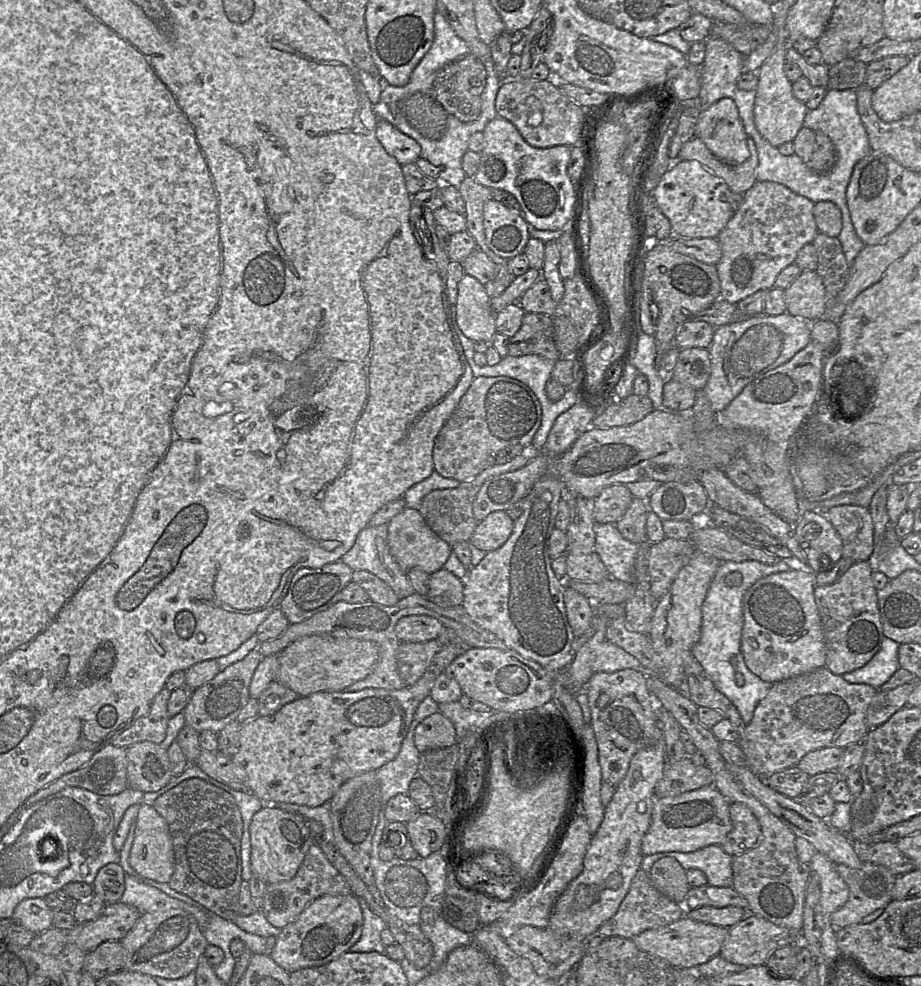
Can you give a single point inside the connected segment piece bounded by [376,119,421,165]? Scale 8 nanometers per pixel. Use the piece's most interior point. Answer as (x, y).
(403, 148)

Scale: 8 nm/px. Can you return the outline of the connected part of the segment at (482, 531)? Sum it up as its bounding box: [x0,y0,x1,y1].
[469,511,514,552]

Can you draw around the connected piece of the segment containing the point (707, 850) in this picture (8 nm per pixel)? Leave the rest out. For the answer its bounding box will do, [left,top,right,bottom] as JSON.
[640,845,733,887]

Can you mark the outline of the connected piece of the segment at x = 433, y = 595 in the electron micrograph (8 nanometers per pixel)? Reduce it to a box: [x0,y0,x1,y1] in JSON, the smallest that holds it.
[426,568,463,608]

